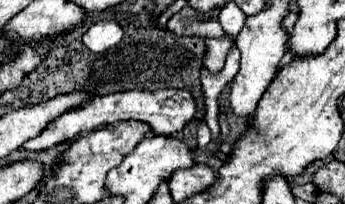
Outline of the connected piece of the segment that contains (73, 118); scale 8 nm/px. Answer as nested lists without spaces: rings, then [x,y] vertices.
[[[133,90],[133,92],[97,96],[93,104],[85,104],[85,108],[73,108],[73,112],[65,112],[65,116],[59,116],[57,120],[53,120],[53,124],[49,124],[49,128],[41,136],[29,140],[29,144],[23,144],[21,148],[45,150],[55,144],[67,142],[77,134],[91,132],[119,120],[141,120],[141,122],[147,122],[155,134],[175,134],[175,132],[181,132],[191,120],[195,120],[197,112],[199,108],[189,90],[157,90],[157,92]]]

